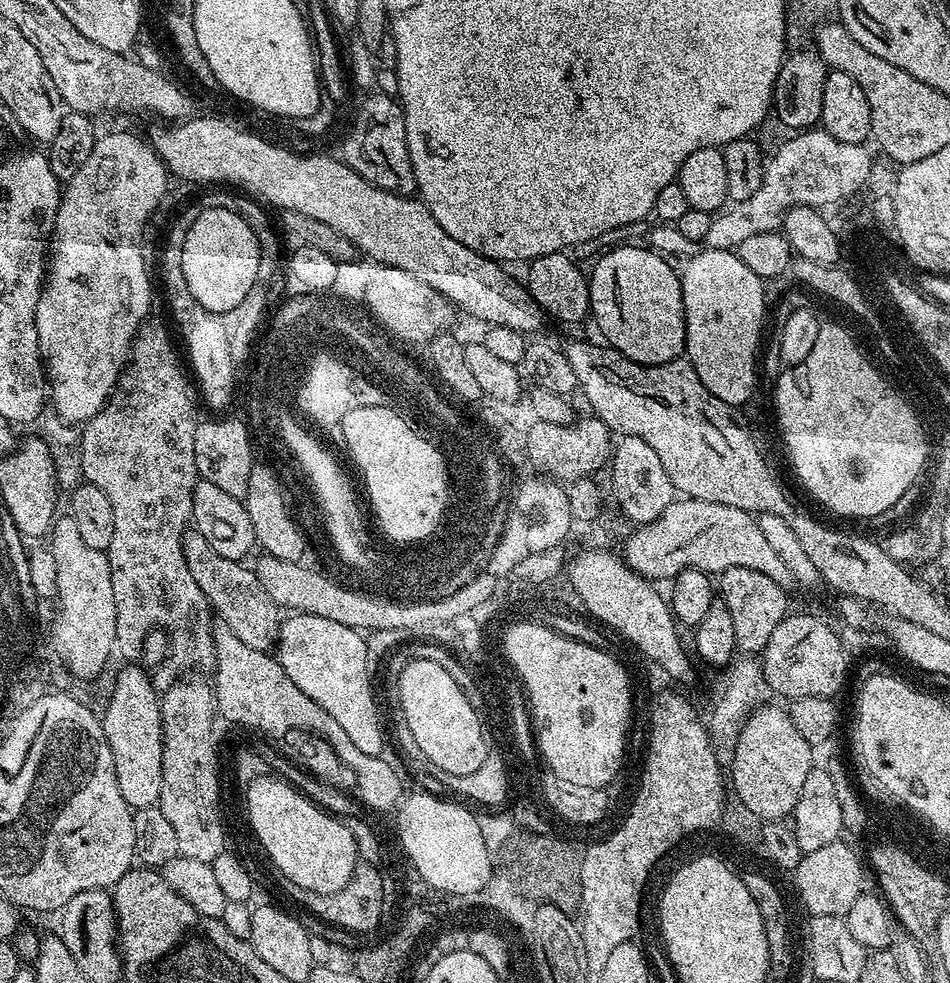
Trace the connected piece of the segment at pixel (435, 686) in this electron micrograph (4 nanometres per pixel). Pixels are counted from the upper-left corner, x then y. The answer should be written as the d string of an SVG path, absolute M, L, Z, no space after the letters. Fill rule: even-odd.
M409 660L403 667L400 681L396 684L397 690L400 691L398 708L406 718L406 726L410 726L410 734L414 734L418 750L426 754L428 763L438 770L446 770L446 774L474 774L478 766L482 766L482 762L486 760L486 738L483 737L483 728L480 725L481 717L467 700L467 695L461 688L461 681L450 678L450 674L433 660Z

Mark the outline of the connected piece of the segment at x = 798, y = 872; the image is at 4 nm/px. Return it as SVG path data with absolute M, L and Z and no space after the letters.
M840 839L830 842L830 846L818 846L818 850L810 850L809 852L803 853L801 860L798 862L798 866L795 868L794 877L796 877L796 892L800 895L800 900L804 903L804 908L808 911L809 917L813 916L843 916L847 917L850 906L854 906L854 898L858 898L862 895L862 887L860 883L863 882L864 876L860 873L860 856L857 849L848 844L844 844Z

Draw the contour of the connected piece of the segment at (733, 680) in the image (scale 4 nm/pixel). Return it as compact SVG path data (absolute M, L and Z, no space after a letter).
M740 654L719 669L720 677L716 680L716 689L712 692L712 709L706 712L708 738L712 741L717 757L731 757L738 742L742 726L757 708L763 708L773 699L774 693L770 682L766 682L763 663L755 655Z

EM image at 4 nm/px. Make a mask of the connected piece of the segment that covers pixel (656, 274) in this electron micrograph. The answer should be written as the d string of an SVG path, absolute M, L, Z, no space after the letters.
M651 247L616 248L590 268L591 319L611 347L639 364L665 364L684 352L684 303L680 276Z

